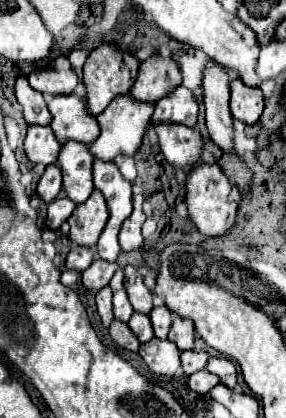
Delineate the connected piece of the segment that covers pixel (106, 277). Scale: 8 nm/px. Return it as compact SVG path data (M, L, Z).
M94 261L86 271L82 271L82 283L84 287L88 289L94 289L94 291L100 291L102 287L106 287L112 279L112 275L116 273L118 265L116 263L110 263L110 261Z

